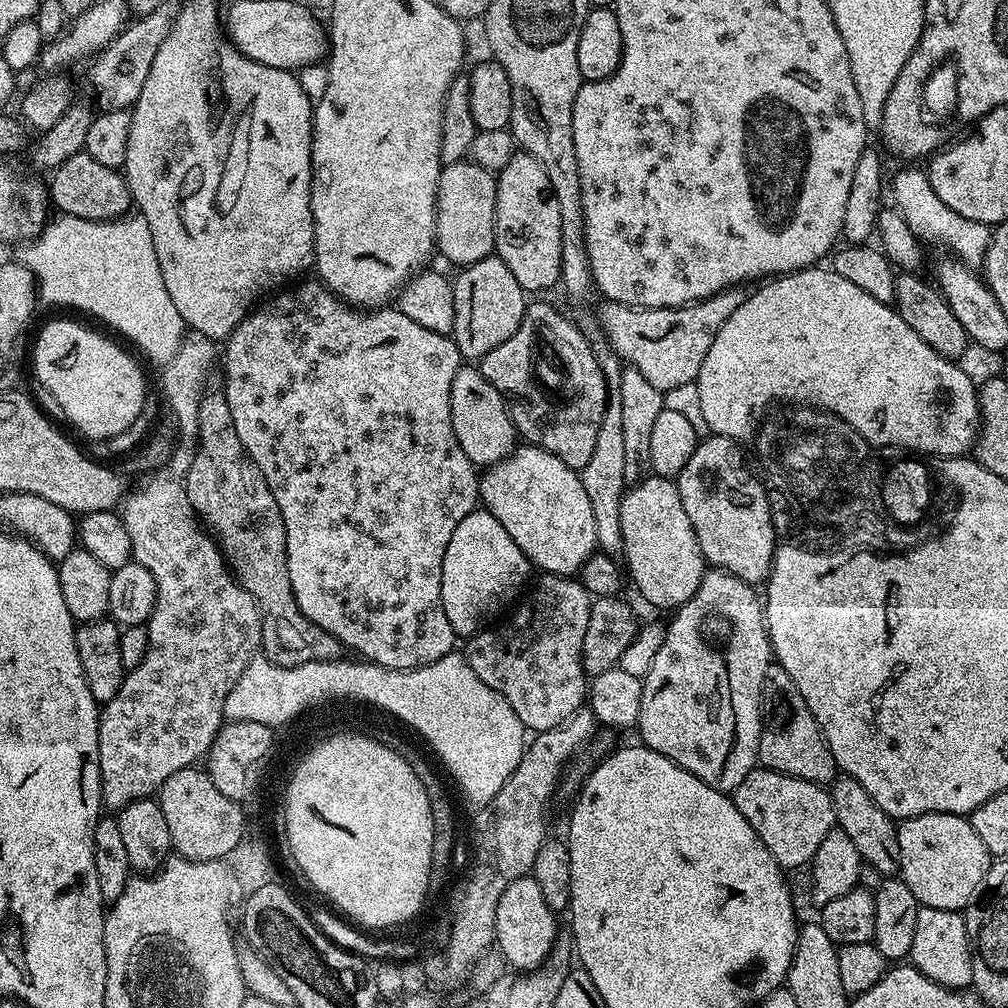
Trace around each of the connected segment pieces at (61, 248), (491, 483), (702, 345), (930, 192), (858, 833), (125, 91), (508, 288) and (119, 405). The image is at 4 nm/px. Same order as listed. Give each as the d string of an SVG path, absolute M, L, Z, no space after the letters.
M136 214L119 220L57 217L45 224L35 240L23 245L24 253L18 256L36 279L39 299L81 308L133 340L157 366L169 364L185 338L186 325L162 282L148 223Z
M517 446L504 460L487 465L480 476L479 503L490 514L494 514L502 526L506 526L506 534L518 542L518 550L526 554L529 565L536 567L537 564L541 573L575 577L589 556L597 551L594 510L590 510L590 498L586 498L586 490L582 490L577 469L566 466L566 462L545 448Z
M735 287L682 308L634 308L630 304L604 302L600 308L600 328L608 335L607 347L625 365L636 368L650 386L665 393L695 381L718 330L722 330L722 322L742 306L744 298L745 293Z
M900 172L896 177L891 177L890 192L896 195L895 207L906 218L913 232L925 241L937 240L945 244L959 263L973 269L979 269L985 263L988 255L988 244L992 240L992 232L989 225L976 222L970 218L964 218L962 214L956 214L942 198L938 196L930 186L927 175L920 172Z
M837 775L830 785L830 791L837 827L849 835L861 859L872 864L885 876L897 873L900 855L898 854L897 825L893 817L888 816L882 810L882 806L878 806L878 802L870 798L870 794L866 794L866 786L862 786L862 782L858 782L853 776Z
M161 4L150 14L137 17L107 45L94 60L96 69L92 72L92 84L98 96L100 108L130 108L135 105L145 86L146 77L150 74L158 48L165 41L166 34L172 28L174 10Z
M495 254L461 267L459 272L460 277L455 277L452 285L454 326L450 335L465 361L479 362L494 350L494 346L502 346L502 342L518 330L524 317L526 293L522 286L518 286L518 278L510 274L506 262Z
M52 320L36 336L32 364L40 384L56 399L64 416L92 442L122 434L144 411L140 368L100 332L72 320Z

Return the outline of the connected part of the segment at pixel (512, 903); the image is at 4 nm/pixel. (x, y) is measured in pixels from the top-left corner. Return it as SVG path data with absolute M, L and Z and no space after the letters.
M531 874L518 878L502 890L502 898L498 898L498 914L496 915L495 947L504 957L505 965L512 964L516 970L531 970L540 963L552 947L552 941L558 935L556 929L557 913L546 906L542 898L542 890Z

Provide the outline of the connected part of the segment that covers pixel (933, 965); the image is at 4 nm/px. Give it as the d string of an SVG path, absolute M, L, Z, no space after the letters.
M921 907L918 926L914 930L910 964L943 988L967 989L972 982L972 944L968 940L963 915L950 910Z

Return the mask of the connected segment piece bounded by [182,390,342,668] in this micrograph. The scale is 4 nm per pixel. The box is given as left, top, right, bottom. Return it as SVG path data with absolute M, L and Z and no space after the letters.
M223 391L203 393L198 406L198 438L194 462L188 475L182 480L188 503L196 511L203 527L214 537L224 553L225 561L241 584L256 600L260 607L260 643L263 655L271 664L293 668L315 660L338 660L342 656L342 645L338 638L322 630L310 618L302 614L298 602L292 593L290 570L286 566L286 530L282 522L282 514L278 510L278 502L274 502L274 494L270 494L270 486L262 478L262 470L254 466L254 458L246 454L246 446L242 446L242 438L238 438L238 430L234 430L234 422L230 418L230 406L226 402Z

